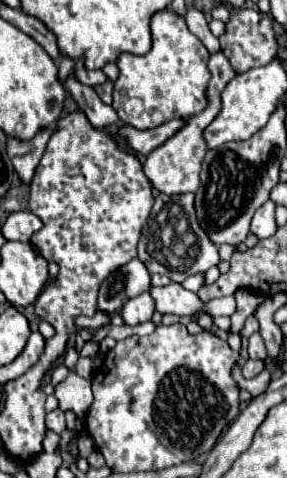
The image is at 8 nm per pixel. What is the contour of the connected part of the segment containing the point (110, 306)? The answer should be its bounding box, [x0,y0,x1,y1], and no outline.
[98,258,150,314]

